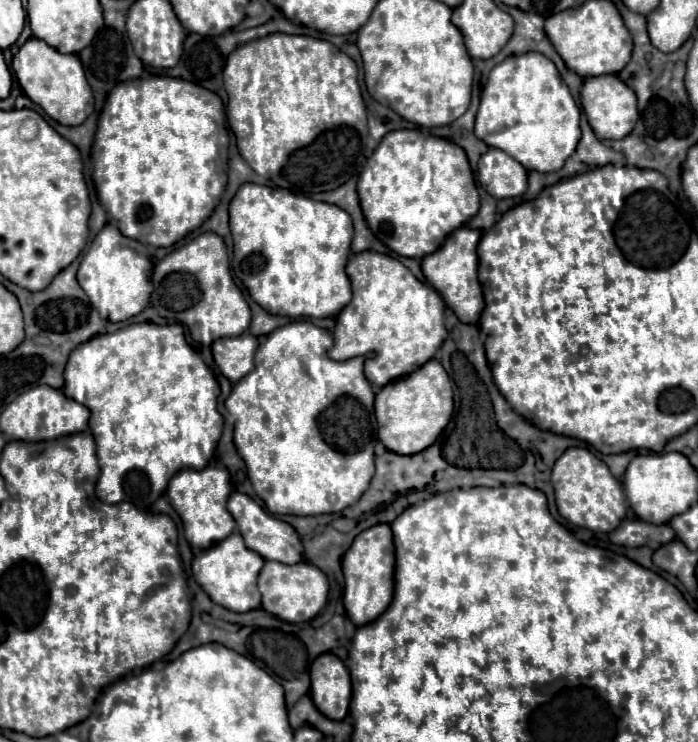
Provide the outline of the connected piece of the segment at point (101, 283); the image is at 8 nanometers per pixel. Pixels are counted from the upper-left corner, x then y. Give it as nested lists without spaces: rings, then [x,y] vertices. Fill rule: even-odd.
[[[105,224],[81,260],[77,282],[83,286],[89,302],[99,310],[101,318],[123,322],[147,306],[151,296],[151,270],[153,262],[147,246],[123,236],[115,224]]]

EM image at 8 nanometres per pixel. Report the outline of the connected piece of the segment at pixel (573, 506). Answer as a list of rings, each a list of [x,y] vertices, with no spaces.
[[[567,448],[553,466],[551,484],[555,488],[559,514],[575,526],[589,528],[593,532],[611,532],[625,516],[627,502],[621,484],[609,472],[607,464],[587,448]]]

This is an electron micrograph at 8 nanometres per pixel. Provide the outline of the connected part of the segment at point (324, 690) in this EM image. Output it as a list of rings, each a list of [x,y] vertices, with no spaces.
[[[321,654],[311,664],[311,698],[327,718],[345,718],[351,700],[351,678],[335,654]]]

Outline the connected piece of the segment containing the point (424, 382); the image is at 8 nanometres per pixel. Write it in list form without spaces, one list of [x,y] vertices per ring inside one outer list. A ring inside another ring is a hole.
[[[439,360],[425,362],[415,374],[407,374],[383,386],[375,396],[379,440],[397,454],[417,454],[431,446],[447,426],[454,411],[453,388]]]

